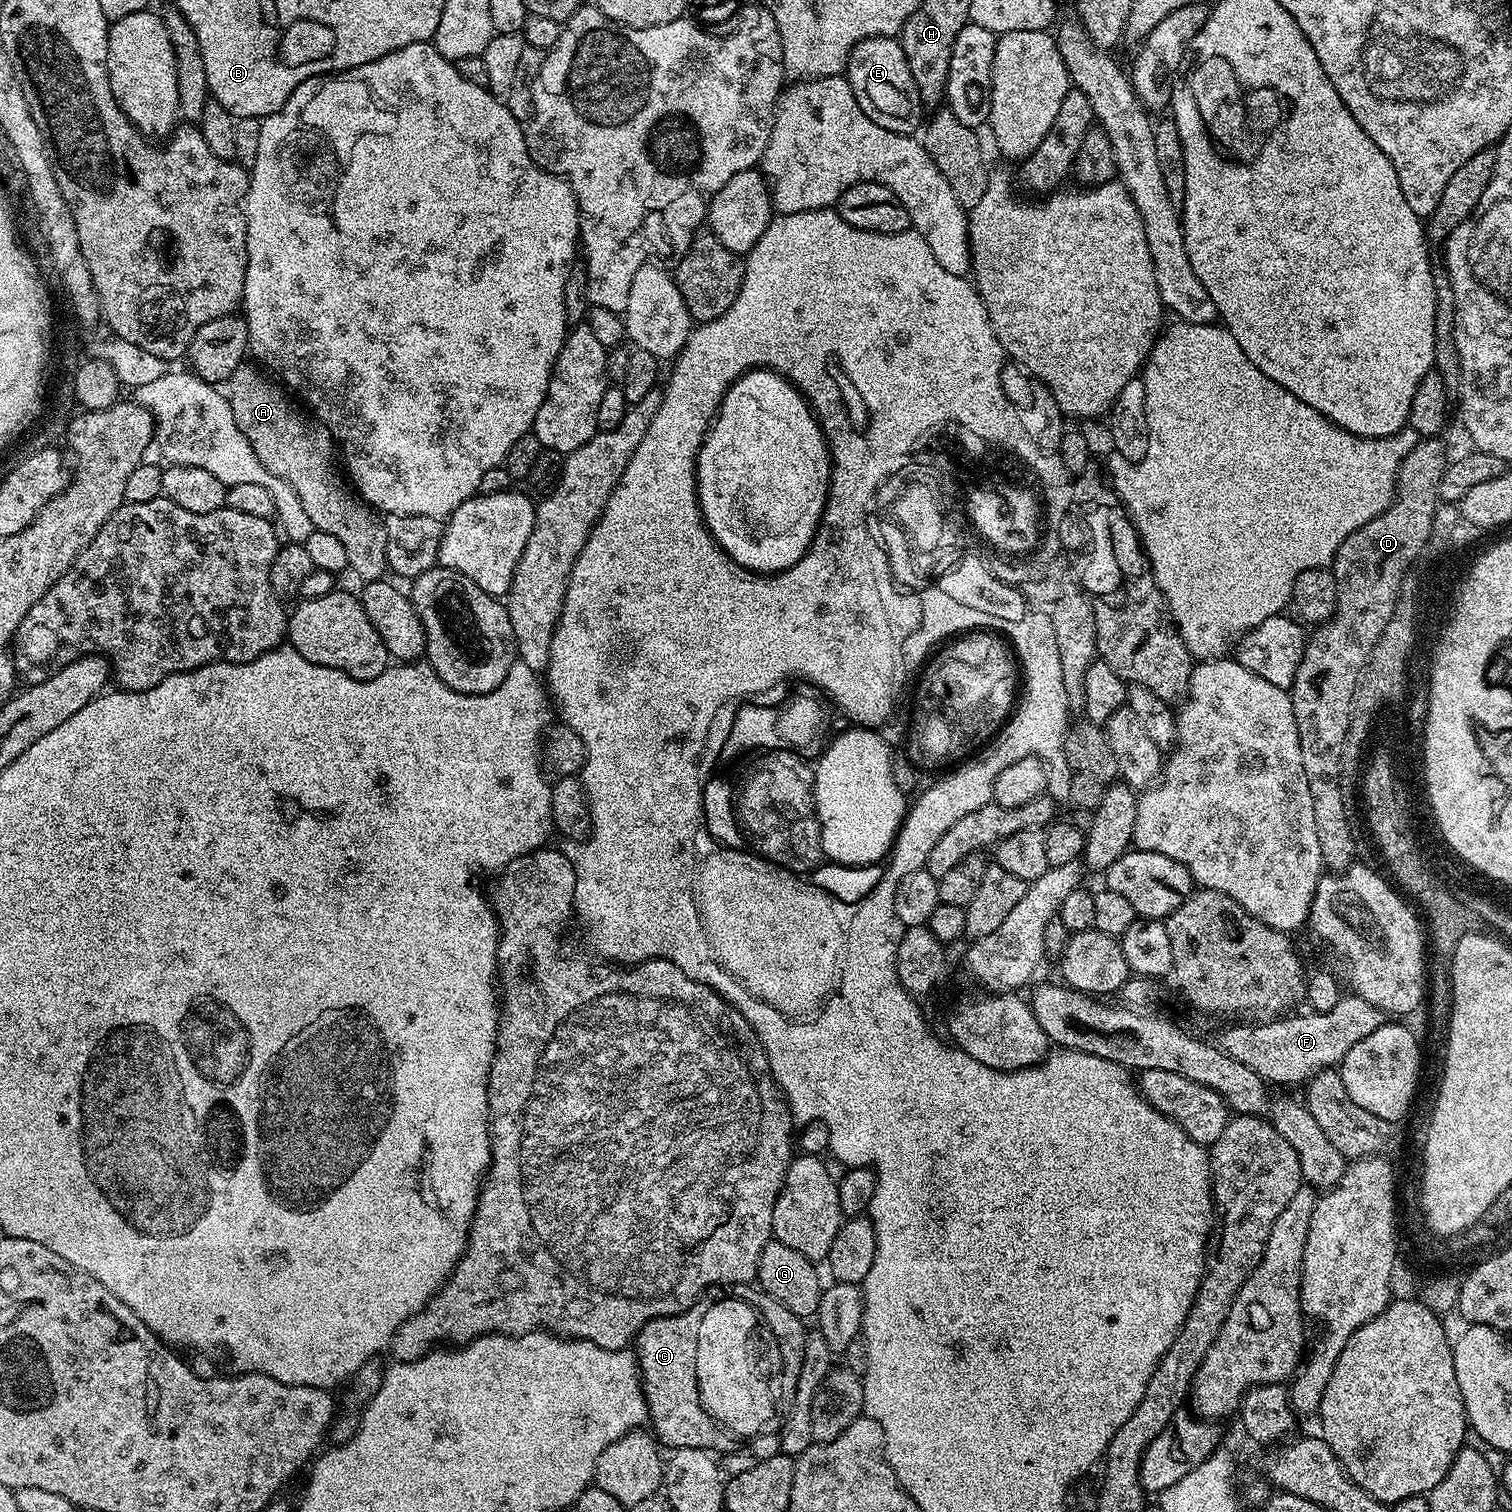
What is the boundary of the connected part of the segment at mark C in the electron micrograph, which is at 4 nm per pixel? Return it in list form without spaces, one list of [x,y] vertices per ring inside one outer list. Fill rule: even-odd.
[[[698,1302],[684,1309],[681,1316],[654,1318],[640,1327],[634,1341],[634,1355],[644,1385],[644,1401],[648,1403],[650,1428],[653,1428],[655,1439],[668,1450],[698,1447],[728,1452],[734,1443],[733,1437],[709,1416],[700,1400],[696,1377],[698,1326],[702,1326],[707,1309],[707,1303]]]

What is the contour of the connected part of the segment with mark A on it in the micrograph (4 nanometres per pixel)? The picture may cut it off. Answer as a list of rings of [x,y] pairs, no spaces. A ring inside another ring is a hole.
[[[248,362],[240,364],[238,370],[234,370],[234,374],[226,381],[226,397],[234,414],[234,422],[270,474],[277,475],[293,488],[301,499],[302,510],[306,510],[309,514],[315,531],[334,534],[334,538],[342,542],[342,547],[346,549],[348,568],[356,571],[361,576],[361,581],[381,579],[389,571],[388,531],[384,529],[381,513],[365,504],[351,487],[348,489],[344,485],[345,477],[338,467],[338,448],[327,428],[313,419],[303,407],[295,408],[292,405],[293,397],[271,375],[265,374],[259,367],[251,368],[250,364]]]

